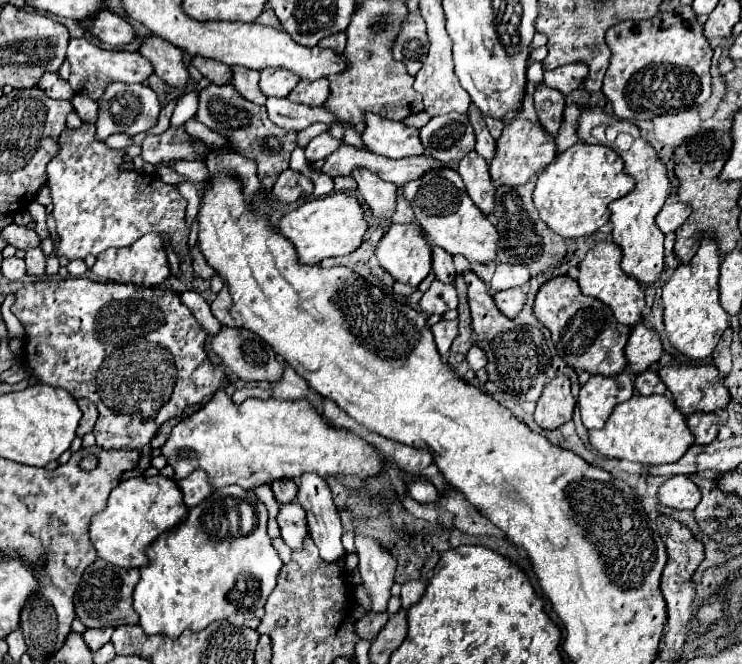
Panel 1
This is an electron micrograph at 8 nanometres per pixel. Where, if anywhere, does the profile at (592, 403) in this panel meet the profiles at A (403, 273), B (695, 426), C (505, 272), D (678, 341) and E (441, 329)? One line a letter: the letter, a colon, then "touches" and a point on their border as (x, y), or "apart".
A: apart
B: apart
C: apart
D: apart
E: apart

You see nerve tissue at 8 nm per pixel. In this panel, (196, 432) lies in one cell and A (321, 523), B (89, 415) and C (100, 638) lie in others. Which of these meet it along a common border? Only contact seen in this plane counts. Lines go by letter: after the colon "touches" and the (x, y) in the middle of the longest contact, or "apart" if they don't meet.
A: touches (312, 472)
B: apart
C: apart

